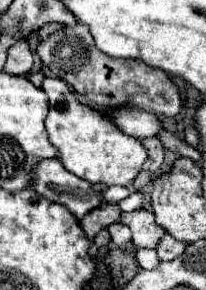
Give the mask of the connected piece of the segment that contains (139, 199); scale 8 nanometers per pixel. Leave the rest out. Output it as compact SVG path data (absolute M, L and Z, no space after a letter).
M139 191L132 193L128 198L120 201L119 207L124 212L132 212L142 208L145 204L145 193L143 193L143 191Z

